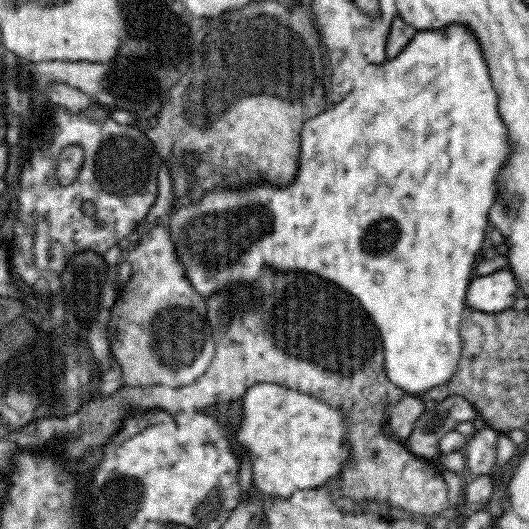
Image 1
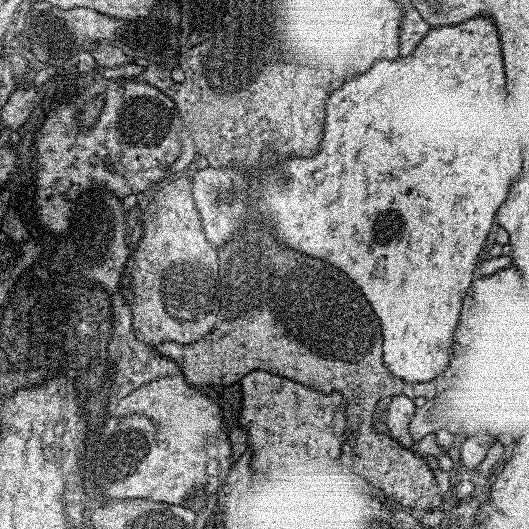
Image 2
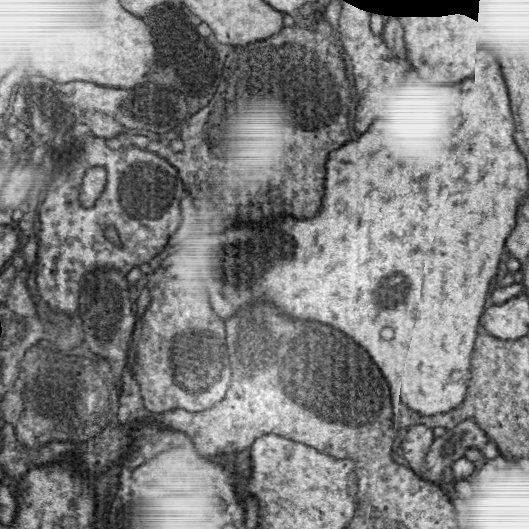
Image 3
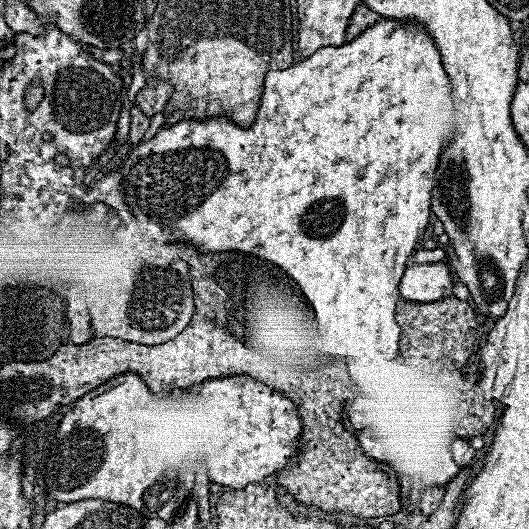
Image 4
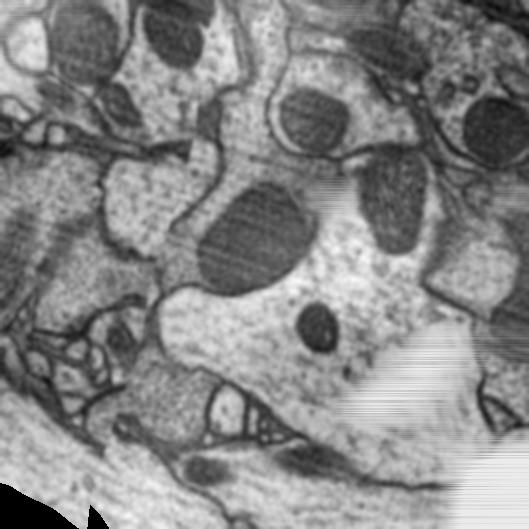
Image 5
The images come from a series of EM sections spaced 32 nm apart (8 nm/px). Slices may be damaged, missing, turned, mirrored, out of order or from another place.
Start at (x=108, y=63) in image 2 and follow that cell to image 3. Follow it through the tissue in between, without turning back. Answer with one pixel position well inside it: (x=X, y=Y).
(x=101, y=126)

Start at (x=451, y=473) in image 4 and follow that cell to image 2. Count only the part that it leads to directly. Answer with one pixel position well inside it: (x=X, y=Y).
(x=474, y=450)

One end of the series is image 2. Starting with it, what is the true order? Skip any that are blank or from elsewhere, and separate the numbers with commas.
2, 3, 1, 5, 4

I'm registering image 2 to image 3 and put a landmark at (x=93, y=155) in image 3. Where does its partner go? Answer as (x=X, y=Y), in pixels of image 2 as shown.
(x=93, y=83)

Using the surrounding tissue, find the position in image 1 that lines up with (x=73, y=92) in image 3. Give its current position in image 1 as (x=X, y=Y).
(x=47, y=70)

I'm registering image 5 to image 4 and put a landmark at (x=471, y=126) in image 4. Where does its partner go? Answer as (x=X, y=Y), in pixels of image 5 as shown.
(x=365, y=496)

